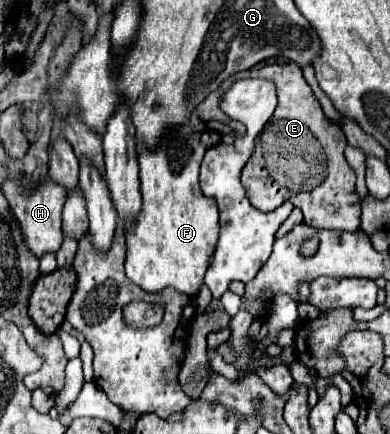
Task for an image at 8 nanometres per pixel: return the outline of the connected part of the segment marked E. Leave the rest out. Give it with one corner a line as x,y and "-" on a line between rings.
265,64
259,70
251,70
253,78
267,78
273,80
277,86
277,108
271,116
269,124
263,128
257,140
257,152
247,162
247,172
243,170
241,182
251,198
251,204
259,210
275,210
285,200
293,200
297,208
303,210
305,222
319,230
341,230
341,232
355,232
359,228
359,194
355,190
357,174
345,160
345,144
347,138
337,124
333,124
321,110
321,104
313,96
311,86
303,78
303,72
297,64

